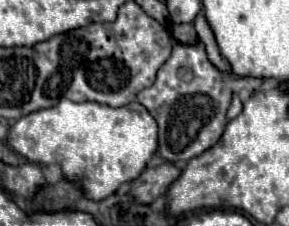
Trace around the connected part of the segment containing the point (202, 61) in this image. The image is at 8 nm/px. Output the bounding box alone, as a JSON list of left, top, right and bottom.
[137,41,263,167]

